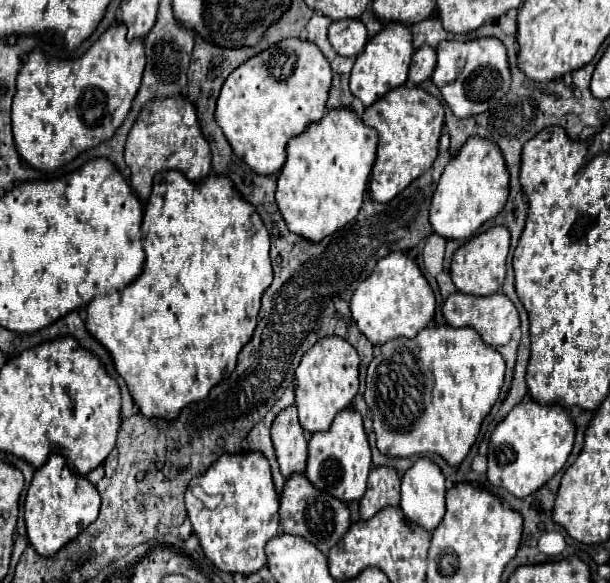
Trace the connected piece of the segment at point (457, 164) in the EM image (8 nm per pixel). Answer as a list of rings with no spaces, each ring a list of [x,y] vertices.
[[[469,137],[459,155],[447,163],[433,193],[429,209],[433,231],[445,239],[469,239],[485,221],[493,219],[505,207],[507,195],[509,171],[499,145],[483,137]]]

